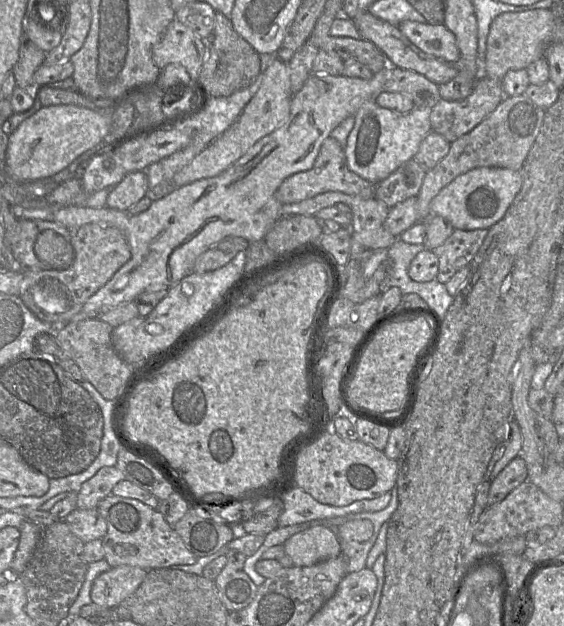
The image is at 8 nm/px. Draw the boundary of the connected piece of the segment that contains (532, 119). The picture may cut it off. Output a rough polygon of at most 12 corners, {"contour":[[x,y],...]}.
{"contour":[[526,94],[453,141],[426,172],[418,221],[457,176],[478,167],[520,171],[545,111]]}

